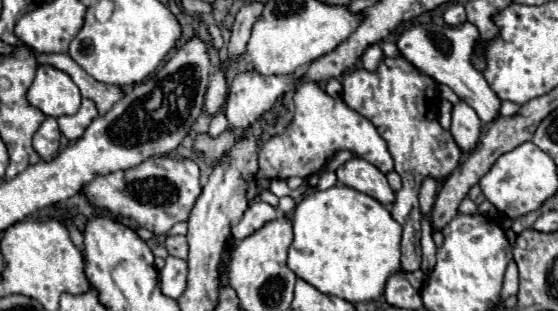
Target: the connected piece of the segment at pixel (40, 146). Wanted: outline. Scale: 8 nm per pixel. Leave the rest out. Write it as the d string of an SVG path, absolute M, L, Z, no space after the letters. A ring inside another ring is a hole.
M46 118L34 134L34 150L44 162L50 162L60 152L60 130L54 118Z

